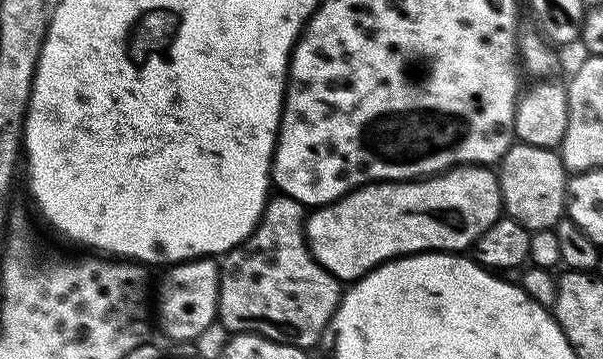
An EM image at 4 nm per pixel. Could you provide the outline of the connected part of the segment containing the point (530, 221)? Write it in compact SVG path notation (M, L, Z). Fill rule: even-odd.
M512 142L497 164L497 174L503 198L503 211L528 231L554 228L555 222L564 218L569 172L564 167L563 156L558 150Z

